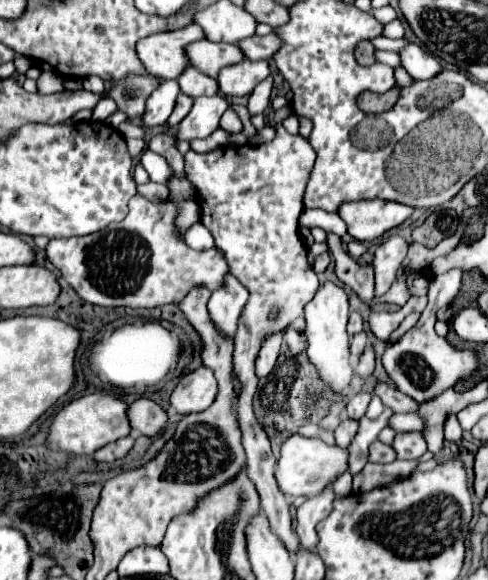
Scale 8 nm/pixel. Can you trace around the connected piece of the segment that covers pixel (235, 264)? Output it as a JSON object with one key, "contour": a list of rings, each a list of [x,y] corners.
{"contour":[[[281,108],[275,112],[277,122],[277,136],[271,142],[259,144],[259,146],[221,146],[211,152],[199,154],[189,150],[185,154],[185,172],[187,178],[197,188],[199,204],[201,204],[201,222],[211,232],[217,248],[225,254],[225,260],[229,262],[229,272],[249,290],[249,300],[245,304],[245,310],[241,312],[241,322],[235,334],[235,352],[233,352],[233,370],[241,380],[241,394],[237,396],[237,418],[243,432],[243,448],[247,454],[247,474],[253,478],[253,484],[261,498],[261,514],[269,520],[271,530],[279,536],[283,546],[289,550],[291,558],[299,550],[299,540],[295,532],[291,530],[291,516],[289,516],[289,502],[281,494],[277,480],[275,480],[275,456],[269,446],[269,438],[263,430],[263,426],[255,420],[251,400],[257,390],[259,378],[255,376],[255,358],[261,350],[261,344],[265,338],[273,334],[283,334],[285,328],[303,316],[305,304],[315,296],[319,288],[319,278],[313,270],[313,264],[307,256],[307,246],[301,240],[299,234],[299,216],[303,212],[303,196],[305,186],[309,182],[309,174],[315,162],[315,150],[309,146],[307,138],[303,136],[291,136],[283,126],[281,120],[289,116],[287,108]]]}

